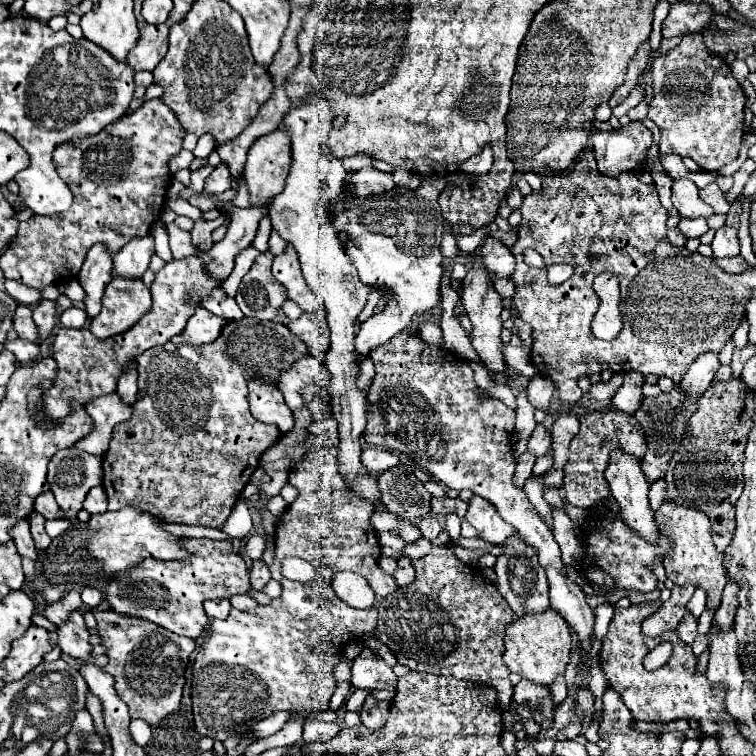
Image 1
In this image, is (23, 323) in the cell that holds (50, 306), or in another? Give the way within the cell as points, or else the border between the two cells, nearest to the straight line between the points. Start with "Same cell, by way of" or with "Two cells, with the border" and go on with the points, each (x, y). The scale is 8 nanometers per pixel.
Two cells, with the border (32, 307), (32, 319), (34, 319), (34, 323), (36, 323), (36, 325), (38, 326), (40, 341)

